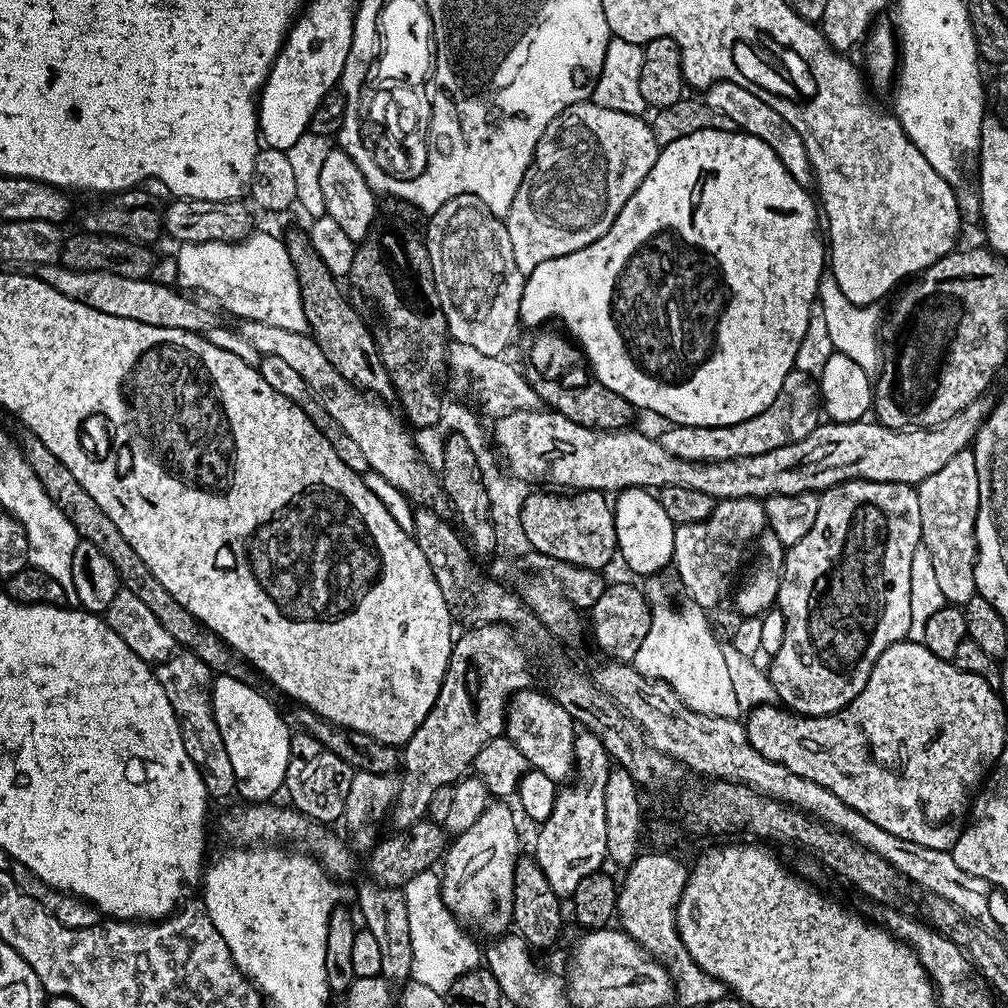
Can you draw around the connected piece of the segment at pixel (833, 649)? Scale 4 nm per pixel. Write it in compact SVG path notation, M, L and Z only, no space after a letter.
M848 480L844 484L836 484L819 493L818 514L814 526L810 527L806 536L797 544L789 547L784 553L784 568L780 572L780 589L776 595L776 604L784 615L784 637L780 640L780 649L772 660L772 668L767 675L772 680L776 691L776 699L785 709L801 716L829 716L832 712L842 710L851 700L862 694L862 686L870 678L870 670L882 658L882 650L894 646L905 639L910 630L910 562L914 562L916 549L921 547L922 514L918 510L918 494L910 484L894 482L870 482L869 480Z

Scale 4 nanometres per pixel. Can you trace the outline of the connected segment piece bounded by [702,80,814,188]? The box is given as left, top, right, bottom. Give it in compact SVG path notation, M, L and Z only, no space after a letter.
M720 80L706 89L702 99L710 106L710 110L718 110L730 118L739 131L750 133L752 136L758 137L760 141L766 142L799 185L807 188L813 185L812 167L805 146L802 145L801 135L776 110L766 106L766 102L762 102L762 98L750 94L750 90L746 90L734 82Z

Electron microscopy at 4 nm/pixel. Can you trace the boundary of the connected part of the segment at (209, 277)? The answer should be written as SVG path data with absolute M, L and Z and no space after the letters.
M253 231L242 242L198 242L182 244L175 249L177 260L176 284L181 289L197 288L208 296L213 296L232 316L240 316L241 321L266 322L270 326L282 326L282 330L308 332L306 314L302 310L302 294L294 266L290 262L287 243L268 232Z

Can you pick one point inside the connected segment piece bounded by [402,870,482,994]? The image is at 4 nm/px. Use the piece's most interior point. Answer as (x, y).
(441, 952)

